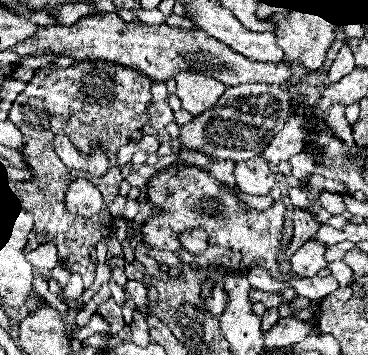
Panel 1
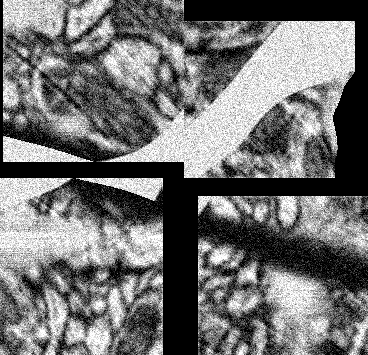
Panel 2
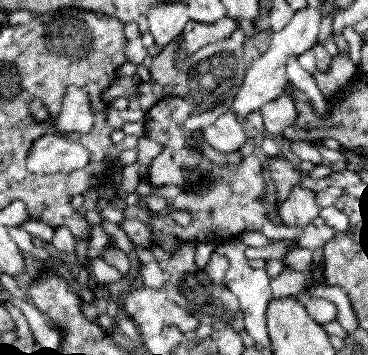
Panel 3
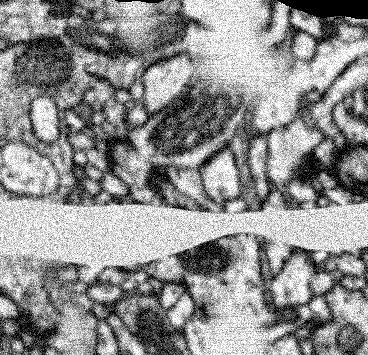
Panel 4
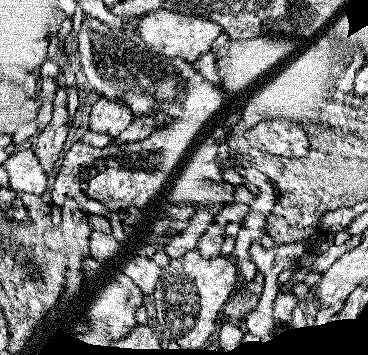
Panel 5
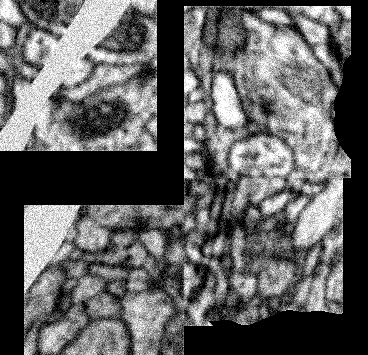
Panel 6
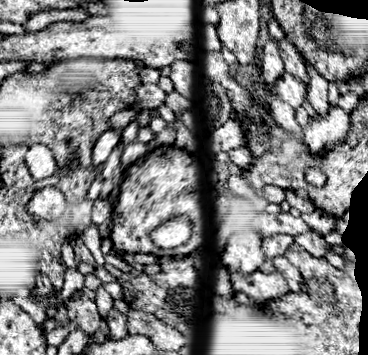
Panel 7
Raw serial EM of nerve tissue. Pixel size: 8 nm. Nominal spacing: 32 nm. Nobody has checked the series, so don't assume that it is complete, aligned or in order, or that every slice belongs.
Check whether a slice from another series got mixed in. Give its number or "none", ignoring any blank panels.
none

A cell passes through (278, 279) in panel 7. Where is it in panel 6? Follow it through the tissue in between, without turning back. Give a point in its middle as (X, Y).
(107, 136)

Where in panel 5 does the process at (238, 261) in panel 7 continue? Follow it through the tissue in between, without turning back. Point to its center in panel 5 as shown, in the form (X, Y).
(27, 175)

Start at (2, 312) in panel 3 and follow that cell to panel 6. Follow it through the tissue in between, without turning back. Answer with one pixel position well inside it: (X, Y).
(337, 288)

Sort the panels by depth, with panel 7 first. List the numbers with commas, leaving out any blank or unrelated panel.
7, 1, 3, 6, 4, 2, 5

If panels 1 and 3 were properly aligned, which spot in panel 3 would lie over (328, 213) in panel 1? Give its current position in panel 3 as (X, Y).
(306, 163)

